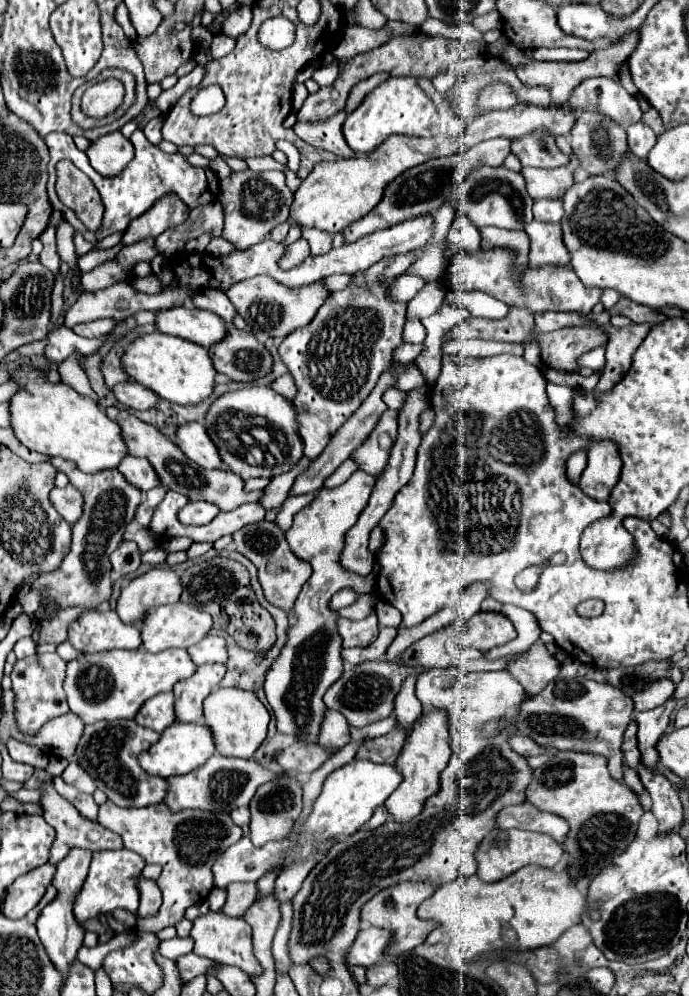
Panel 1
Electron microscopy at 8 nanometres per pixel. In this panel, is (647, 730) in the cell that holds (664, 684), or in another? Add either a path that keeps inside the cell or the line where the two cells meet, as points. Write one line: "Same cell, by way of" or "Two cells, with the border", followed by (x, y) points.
Two cells, with the border (634, 713), (655, 709), (656, 707), (658, 707), (658, 705), (663, 705), (671, 696), (673, 696)

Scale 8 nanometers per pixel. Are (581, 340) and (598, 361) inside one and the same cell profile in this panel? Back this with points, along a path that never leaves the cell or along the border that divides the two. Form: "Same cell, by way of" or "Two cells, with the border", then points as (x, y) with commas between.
Two cells, with the border (578, 371), (577, 366), (579, 358), (581, 356), (584, 356), (586, 353), (588, 353), (588, 351), (592, 351), (592, 349), (597, 349), (605, 346)

